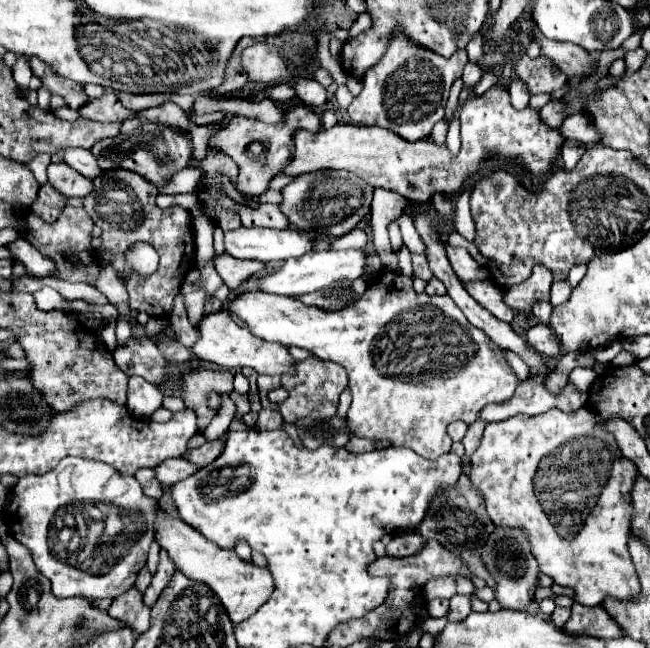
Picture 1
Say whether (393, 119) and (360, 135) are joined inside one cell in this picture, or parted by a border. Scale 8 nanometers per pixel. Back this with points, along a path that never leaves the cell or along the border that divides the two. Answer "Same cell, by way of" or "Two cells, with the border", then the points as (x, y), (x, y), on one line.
Two cells, with the border (348, 121), (354, 125), (388, 128), (411, 142), (428, 138), (431, 135)

